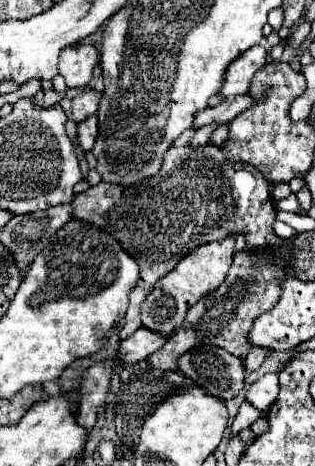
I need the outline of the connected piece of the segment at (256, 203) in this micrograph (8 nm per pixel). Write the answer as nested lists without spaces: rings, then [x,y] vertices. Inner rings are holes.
[[[203,144],[197,148],[169,148],[161,172],[153,176],[153,180],[137,184],[137,188],[117,188],[115,184],[101,182],[73,196],[71,218],[115,234],[115,240],[125,244],[125,252],[139,264],[139,282],[129,296],[131,304],[117,346],[141,328],[139,306],[155,282],[171,272],[193,248],[241,232],[247,236],[247,248],[279,244],[273,232],[275,204],[269,188],[271,184],[263,172],[251,164],[229,162],[221,146]],[[193,240],[197,240],[197,244],[193,244]]]

